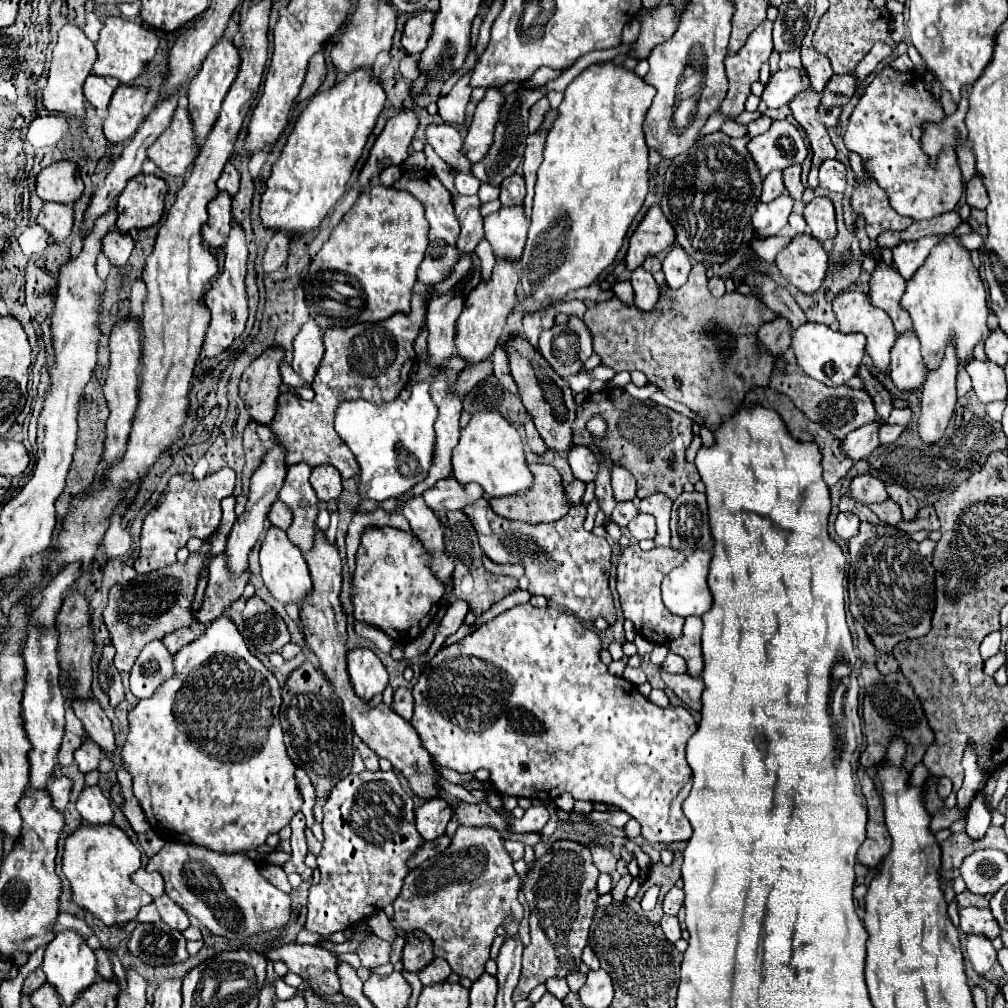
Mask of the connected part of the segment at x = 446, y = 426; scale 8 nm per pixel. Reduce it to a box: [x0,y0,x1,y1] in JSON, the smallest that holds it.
[399,373,461,499]

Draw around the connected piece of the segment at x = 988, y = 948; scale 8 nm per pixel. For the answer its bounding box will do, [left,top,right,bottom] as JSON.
[965,935,997,977]

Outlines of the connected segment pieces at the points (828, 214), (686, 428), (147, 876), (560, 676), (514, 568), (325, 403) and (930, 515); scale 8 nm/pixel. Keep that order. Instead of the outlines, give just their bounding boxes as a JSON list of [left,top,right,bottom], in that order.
[[803,197,837,243],[575,387,699,499],[131,869,163,899],[411,603,697,843],[483,555,525,579],[271,253,473,479],[903,505,939,533]]

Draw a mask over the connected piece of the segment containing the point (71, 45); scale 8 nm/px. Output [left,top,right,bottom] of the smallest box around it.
[43,25,95,121]

